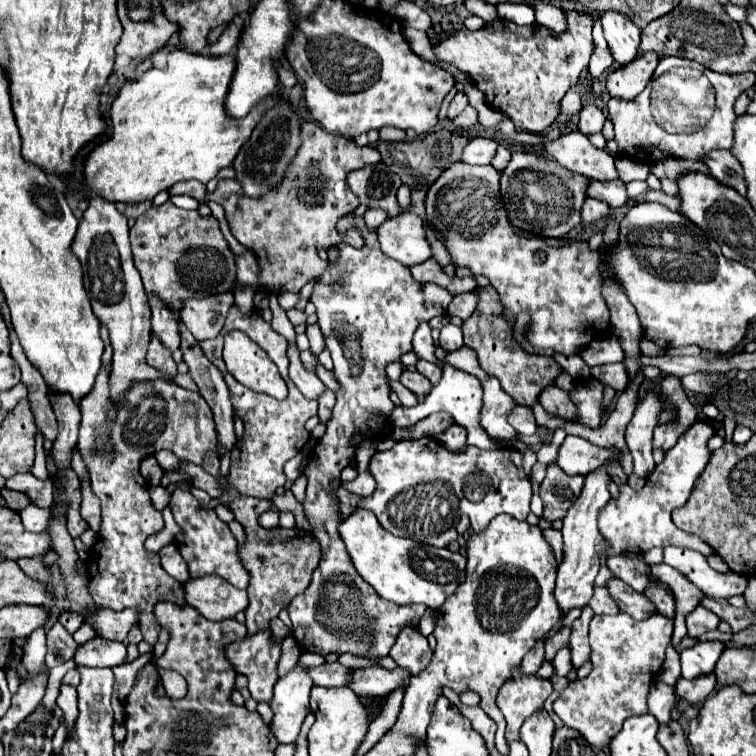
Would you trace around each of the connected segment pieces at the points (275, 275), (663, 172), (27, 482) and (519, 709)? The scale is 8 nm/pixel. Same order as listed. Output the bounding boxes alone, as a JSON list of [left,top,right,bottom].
[[170,121,380,293],[650,157,702,181],[6,473,54,507],[498,667,552,741]]

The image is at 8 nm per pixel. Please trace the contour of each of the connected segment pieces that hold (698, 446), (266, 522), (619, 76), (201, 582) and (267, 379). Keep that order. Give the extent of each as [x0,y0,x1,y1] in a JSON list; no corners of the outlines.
[[598,421,714,557],[260,507,278,529],[606,53,658,99],[184,575,248,621],[222,331,286,399]]

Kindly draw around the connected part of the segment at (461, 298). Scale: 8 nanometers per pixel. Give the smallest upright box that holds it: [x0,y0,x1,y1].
[448,293,478,319]

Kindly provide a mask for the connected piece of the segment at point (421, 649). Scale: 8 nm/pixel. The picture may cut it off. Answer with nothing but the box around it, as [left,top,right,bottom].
[390,629,432,675]

